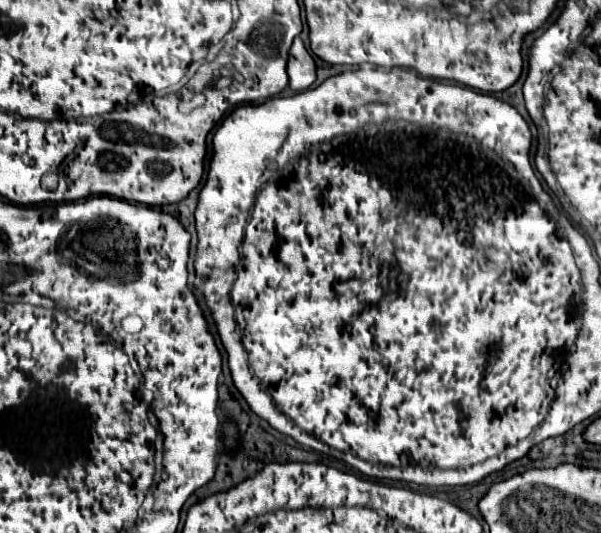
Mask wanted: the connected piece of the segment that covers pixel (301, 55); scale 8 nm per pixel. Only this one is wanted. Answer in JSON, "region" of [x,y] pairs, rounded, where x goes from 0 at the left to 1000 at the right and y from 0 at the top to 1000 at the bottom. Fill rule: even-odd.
{"region":[[[493,71],[486,90],[483,90],[483,109],[479,109],[479,161],[489,173],[502,173],[516,165],[516,158],[526,150],[526,120],[522,109],[512,101],[506,90],[502,75]]]}

